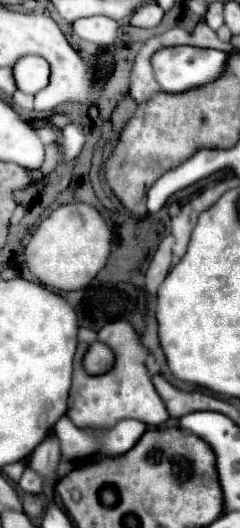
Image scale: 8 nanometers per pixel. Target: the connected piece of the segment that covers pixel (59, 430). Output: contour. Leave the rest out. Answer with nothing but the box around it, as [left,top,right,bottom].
[54,415,146,461]

